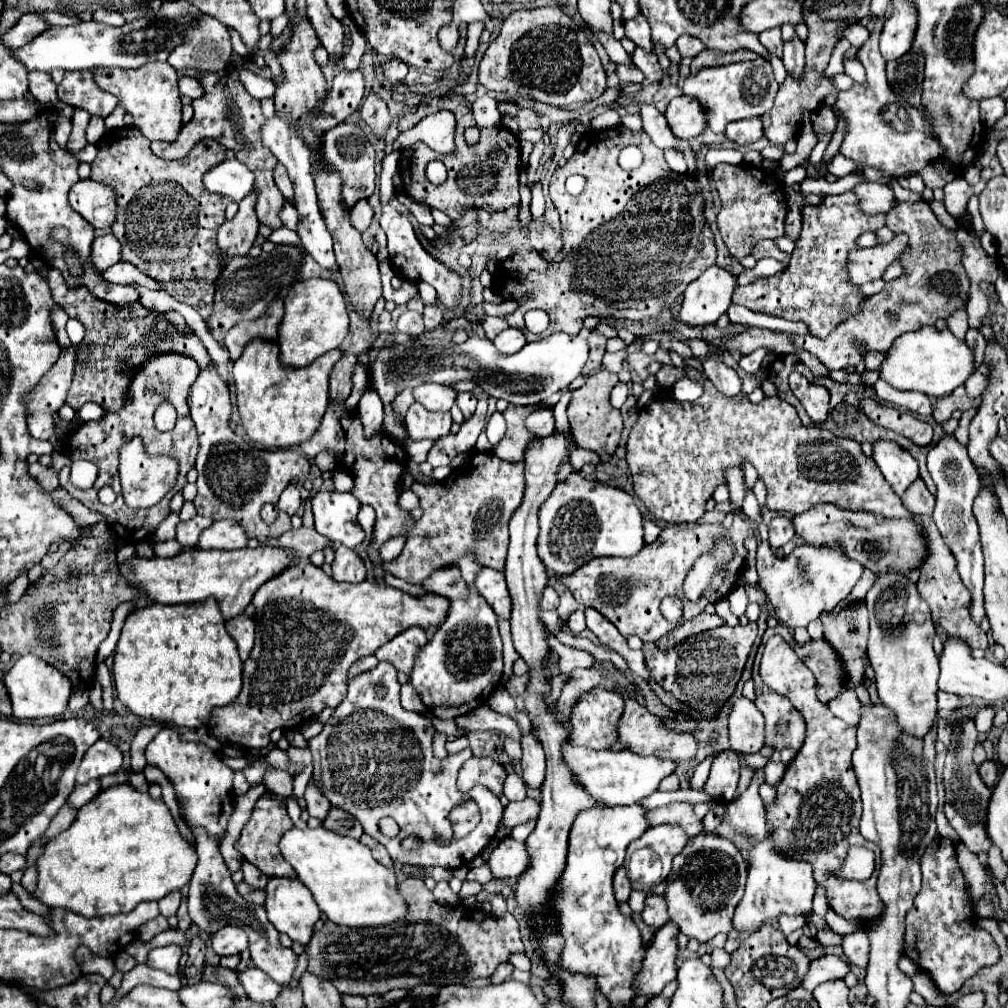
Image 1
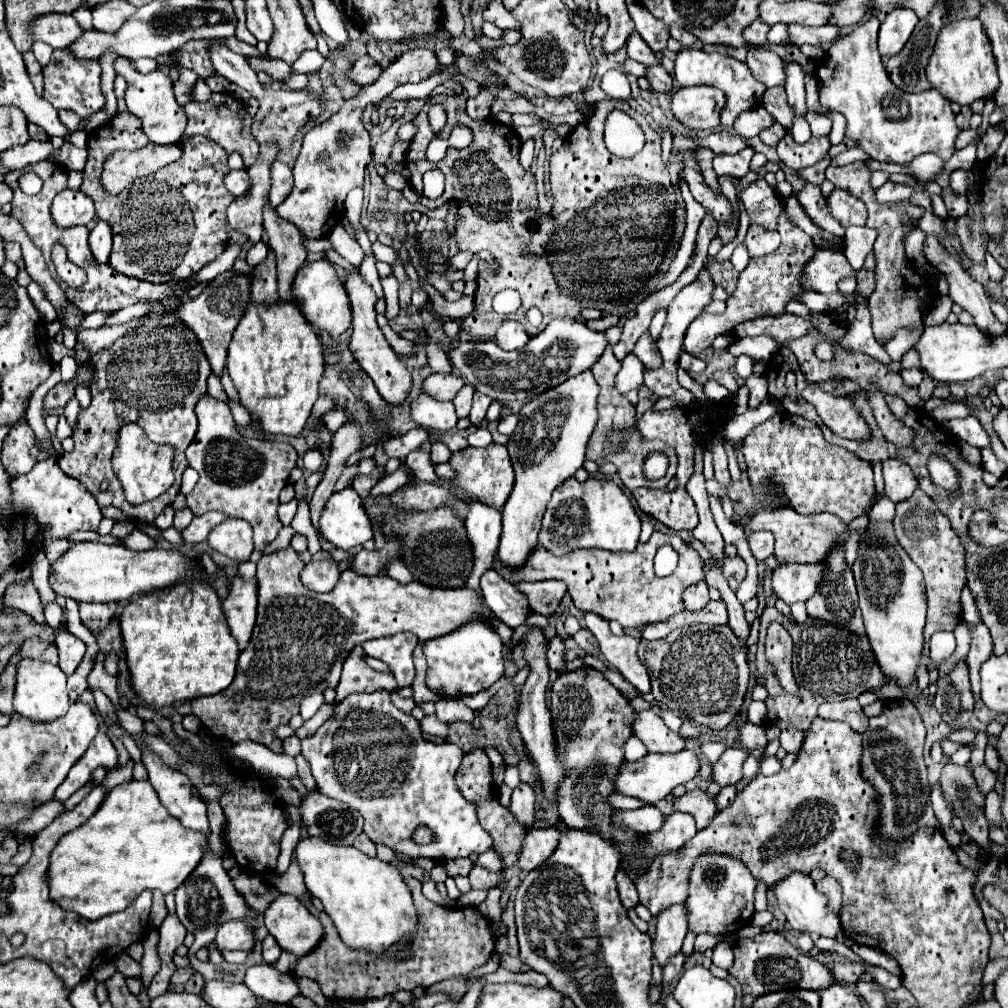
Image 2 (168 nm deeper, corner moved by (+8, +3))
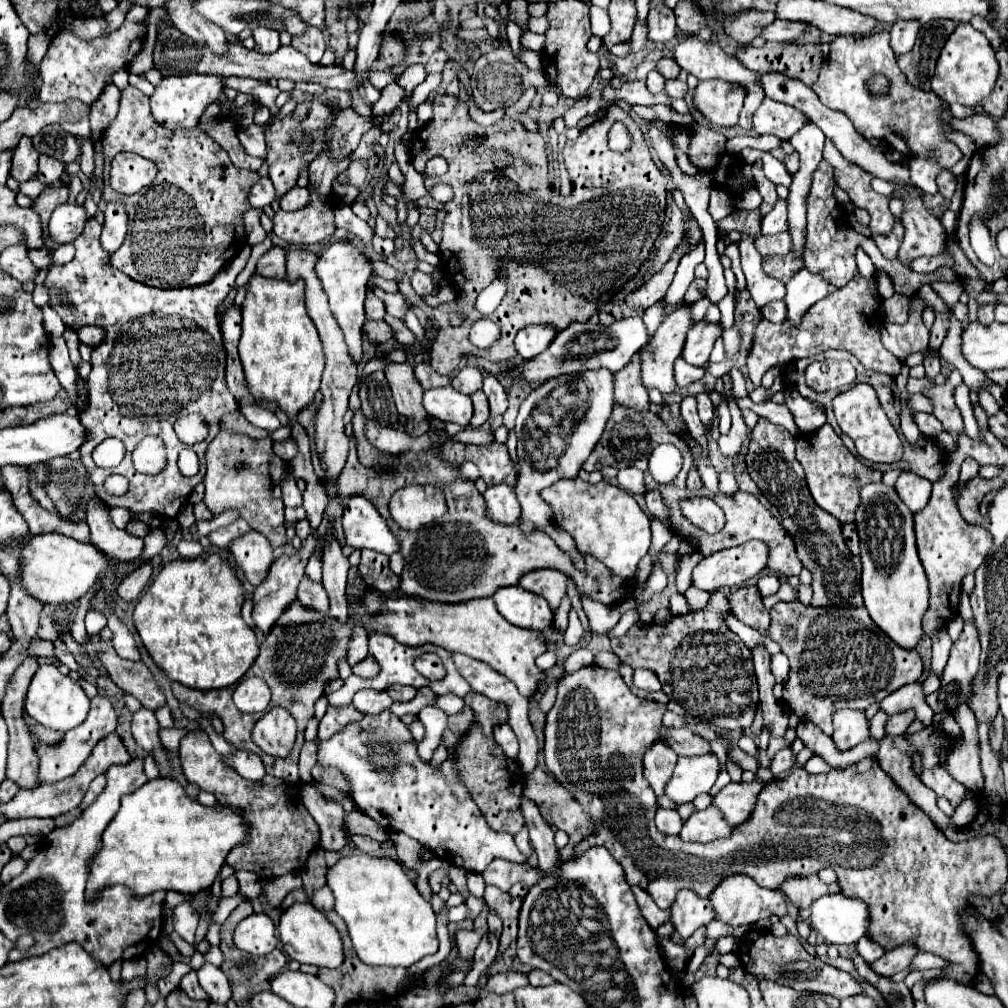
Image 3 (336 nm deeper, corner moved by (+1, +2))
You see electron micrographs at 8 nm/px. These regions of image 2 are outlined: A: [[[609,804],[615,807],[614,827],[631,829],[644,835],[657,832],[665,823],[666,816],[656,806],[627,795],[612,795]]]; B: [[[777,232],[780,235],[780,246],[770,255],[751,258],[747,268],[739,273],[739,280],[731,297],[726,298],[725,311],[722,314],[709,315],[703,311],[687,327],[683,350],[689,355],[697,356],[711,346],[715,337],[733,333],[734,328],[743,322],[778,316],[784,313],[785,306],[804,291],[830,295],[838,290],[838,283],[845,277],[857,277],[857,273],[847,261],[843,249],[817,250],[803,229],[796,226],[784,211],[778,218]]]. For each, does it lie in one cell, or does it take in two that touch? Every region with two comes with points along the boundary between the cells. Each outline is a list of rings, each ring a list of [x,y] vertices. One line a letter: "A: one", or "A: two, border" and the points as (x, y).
A: two, border (648, 804), (634, 809), (616, 810)
B: two, border (818, 250), (804, 264), (801, 270), (799, 283), (803, 291)

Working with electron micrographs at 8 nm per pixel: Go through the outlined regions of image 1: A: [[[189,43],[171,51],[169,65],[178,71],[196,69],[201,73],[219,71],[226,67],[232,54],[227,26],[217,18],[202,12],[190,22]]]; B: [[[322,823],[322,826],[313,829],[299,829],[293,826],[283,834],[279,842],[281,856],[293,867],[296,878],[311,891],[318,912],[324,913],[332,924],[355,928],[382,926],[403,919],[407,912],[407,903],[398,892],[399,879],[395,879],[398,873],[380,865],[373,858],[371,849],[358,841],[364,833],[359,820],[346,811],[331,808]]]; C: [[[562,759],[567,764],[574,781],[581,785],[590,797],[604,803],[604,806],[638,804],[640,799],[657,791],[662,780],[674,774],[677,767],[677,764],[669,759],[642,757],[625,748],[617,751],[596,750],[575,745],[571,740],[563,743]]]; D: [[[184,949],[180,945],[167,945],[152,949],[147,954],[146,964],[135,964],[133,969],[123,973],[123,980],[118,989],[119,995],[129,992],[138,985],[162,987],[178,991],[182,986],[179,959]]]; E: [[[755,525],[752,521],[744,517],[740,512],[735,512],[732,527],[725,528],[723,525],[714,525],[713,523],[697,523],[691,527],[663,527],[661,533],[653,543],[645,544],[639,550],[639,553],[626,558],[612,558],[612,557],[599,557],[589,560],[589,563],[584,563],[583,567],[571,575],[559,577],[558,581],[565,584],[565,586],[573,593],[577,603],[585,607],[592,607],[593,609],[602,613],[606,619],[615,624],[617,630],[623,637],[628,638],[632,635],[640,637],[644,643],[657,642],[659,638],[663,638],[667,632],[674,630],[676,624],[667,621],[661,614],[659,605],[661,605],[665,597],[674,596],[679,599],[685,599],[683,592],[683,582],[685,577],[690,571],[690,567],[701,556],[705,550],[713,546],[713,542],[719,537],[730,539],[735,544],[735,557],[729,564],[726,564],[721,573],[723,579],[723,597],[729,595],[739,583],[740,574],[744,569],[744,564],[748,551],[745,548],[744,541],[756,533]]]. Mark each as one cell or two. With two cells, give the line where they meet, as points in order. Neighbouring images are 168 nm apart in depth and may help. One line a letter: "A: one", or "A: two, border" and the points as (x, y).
A: one
B: two, border (321, 826), (339, 833), (357, 839)
C: one
D: two, border (146, 963), (148, 966), (164, 970), (168, 973), (178, 973)
E: one

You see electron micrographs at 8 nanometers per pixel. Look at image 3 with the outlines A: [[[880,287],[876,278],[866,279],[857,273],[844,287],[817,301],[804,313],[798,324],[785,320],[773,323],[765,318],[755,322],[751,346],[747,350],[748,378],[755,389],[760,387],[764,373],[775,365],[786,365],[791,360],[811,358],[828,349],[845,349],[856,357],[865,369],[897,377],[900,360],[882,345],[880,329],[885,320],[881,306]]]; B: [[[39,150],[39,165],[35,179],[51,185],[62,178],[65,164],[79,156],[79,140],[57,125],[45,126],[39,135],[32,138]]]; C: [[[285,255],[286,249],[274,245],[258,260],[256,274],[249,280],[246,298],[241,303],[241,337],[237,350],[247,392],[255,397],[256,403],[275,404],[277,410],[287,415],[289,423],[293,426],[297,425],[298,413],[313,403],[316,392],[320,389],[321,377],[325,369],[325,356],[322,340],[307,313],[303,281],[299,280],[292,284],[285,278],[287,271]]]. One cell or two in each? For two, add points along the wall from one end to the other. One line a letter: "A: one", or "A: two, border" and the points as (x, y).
A: one
B: two, border (39, 154), (48, 154), (64, 164)
C: two, border (256, 274), (266, 278), (285, 278)

